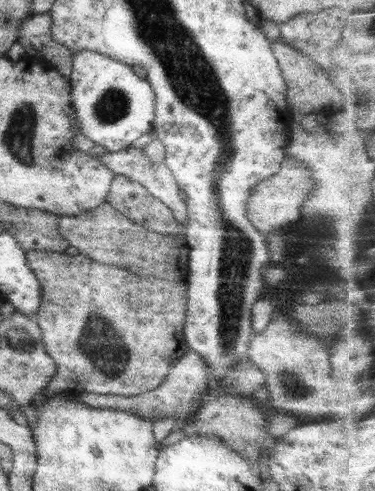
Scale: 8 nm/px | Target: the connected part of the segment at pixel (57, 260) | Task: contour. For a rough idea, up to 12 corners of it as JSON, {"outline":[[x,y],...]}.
{"outline":[[30,250],[57,369],[133,397],[188,348],[188,279]]}

